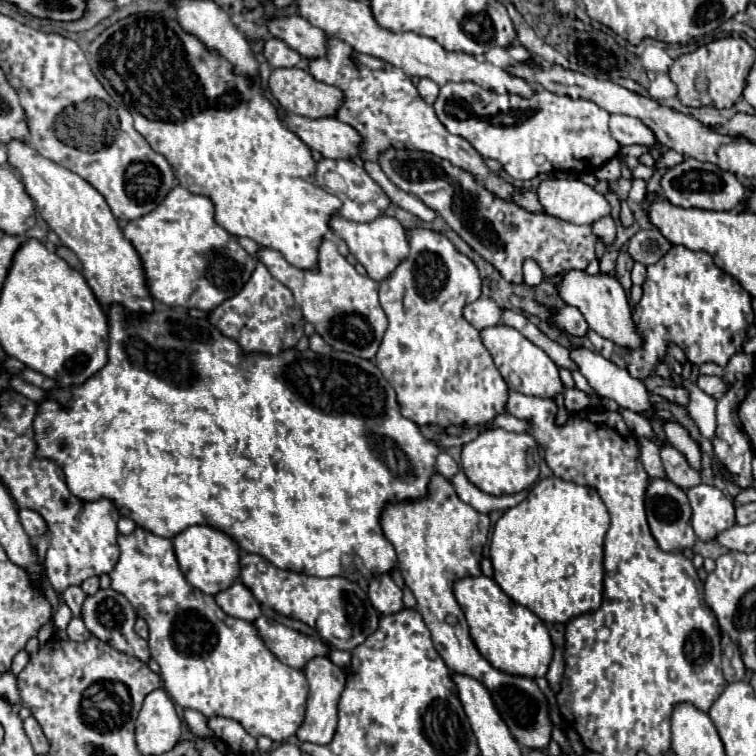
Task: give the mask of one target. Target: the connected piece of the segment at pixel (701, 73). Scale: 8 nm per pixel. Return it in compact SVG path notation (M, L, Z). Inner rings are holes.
M725 37L681 55L669 69L671 81L677 85L677 97L687 107L731 107L743 93L745 77L755 61L755 49L741 37Z

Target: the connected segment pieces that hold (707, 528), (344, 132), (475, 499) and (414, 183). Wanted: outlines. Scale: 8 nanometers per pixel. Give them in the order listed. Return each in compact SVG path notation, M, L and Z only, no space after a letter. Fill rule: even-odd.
M695 485L685 491L693 509L693 529L701 541L715 541L717 533L735 525L733 501L711 485Z
M287 115L285 125L301 137L305 145L329 159L353 159L361 147L357 129L337 121L337 117L309 119L301 115Z
M457 471L453 477L451 477L451 483L457 491L457 495L469 503L473 509L477 509L479 513L489 513L489 511L495 511L495 509L509 509L518 505L528 495L528 491L524 490L514 495L489 495L489 493L483 493L481 489L477 489L467 477L463 471Z
M389 149L381 155L379 165L399 189L417 195L427 207L437 211L447 225L509 283L523 283L525 259L537 261L545 279L553 285L557 285L557 273L565 273L565 269L587 269L595 259L597 237L589 225L577 227L547 213L529 213L527 209L513 205L513 201L501 201L469 171L447 159L423 151Z

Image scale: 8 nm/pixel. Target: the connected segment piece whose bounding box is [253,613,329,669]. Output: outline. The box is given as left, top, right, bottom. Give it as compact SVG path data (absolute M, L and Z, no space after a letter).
M263 613L257 621L253 621L259 637L267 645L267 649L285 665L303 669L305 663L313 657L327 655L327 645L315 637L303 635L295 629L285 627L273 615Z

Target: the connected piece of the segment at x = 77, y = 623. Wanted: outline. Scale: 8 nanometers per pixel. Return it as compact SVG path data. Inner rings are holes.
M71 619L67 625L67 637L71 641L87 641L91 637L91 633L85 629L85 623L81 619Z

